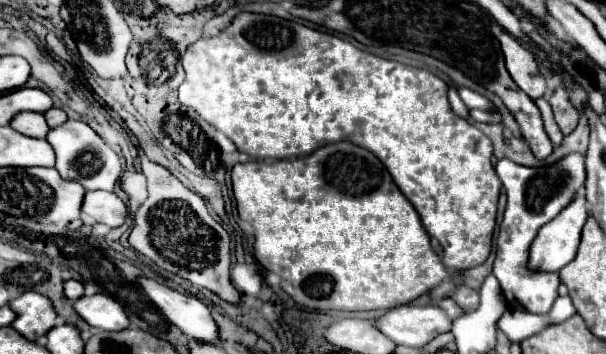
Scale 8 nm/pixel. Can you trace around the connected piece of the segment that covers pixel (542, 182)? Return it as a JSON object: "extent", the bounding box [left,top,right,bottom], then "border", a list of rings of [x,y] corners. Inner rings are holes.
{"extent":[494,153,584,313],"border":[[[568,153],[566,157],[562,157],[560,161],[552,163],[554,167],[524,167],[524,165],[516,165],[510,159],[500,159],[496,163],[496,173],[500,177],[500,181],[504,183],[506,195],[508,195],[508,203],[506,203],[506,211],[504,211],[504,219],[500,223],[500,235],[498,235],[498,251],[496,251],[496,261],[494,261],[494,275],[498,279],[502,293],[506,297],[506,303],[510,309],[524,309],[530,313],[546,313],[550,311],[552,303],[558,297],[558,287],[560,279],[556,273],[540,273],[540,271],[532,271],[528,267],[528,251],[530,245],[538,233],[538,229],[552,221],[576,195],[578,191],[584,189],[584,157],[580,153]],[[510,293],[514,293],[514,301],[510,301]]]}

